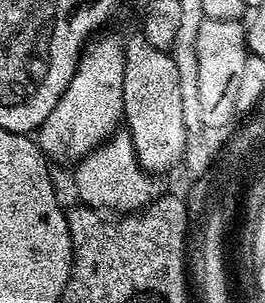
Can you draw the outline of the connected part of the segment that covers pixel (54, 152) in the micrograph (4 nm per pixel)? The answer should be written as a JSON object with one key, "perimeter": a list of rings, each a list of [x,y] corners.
{"perimeter":[[[102,33],[94,37],[81,51],[77,71],[71,76],[61,99],[51,108],[51,116],[35,131],[37,147],[46,159],[76,164],[103,145],[122,125],[123,68],[125,67],[125,44],[113,34]]]}

